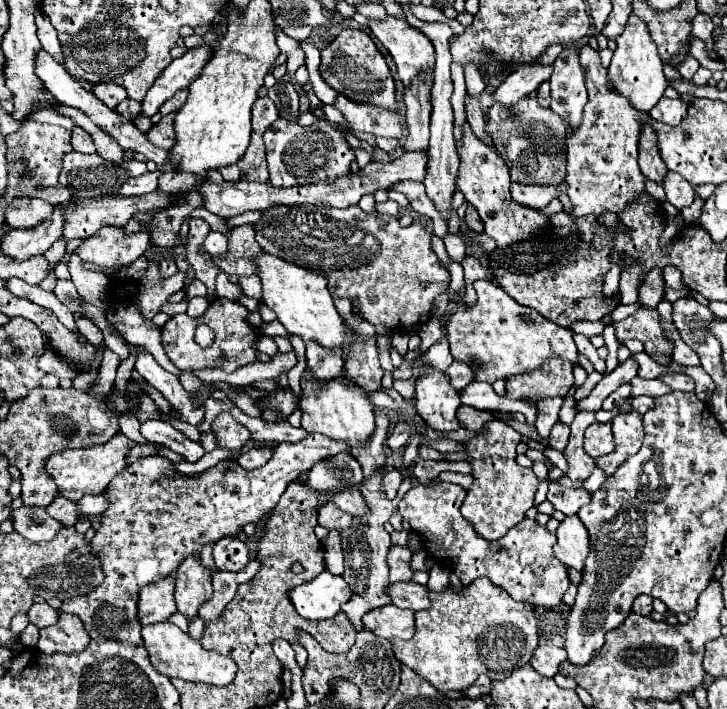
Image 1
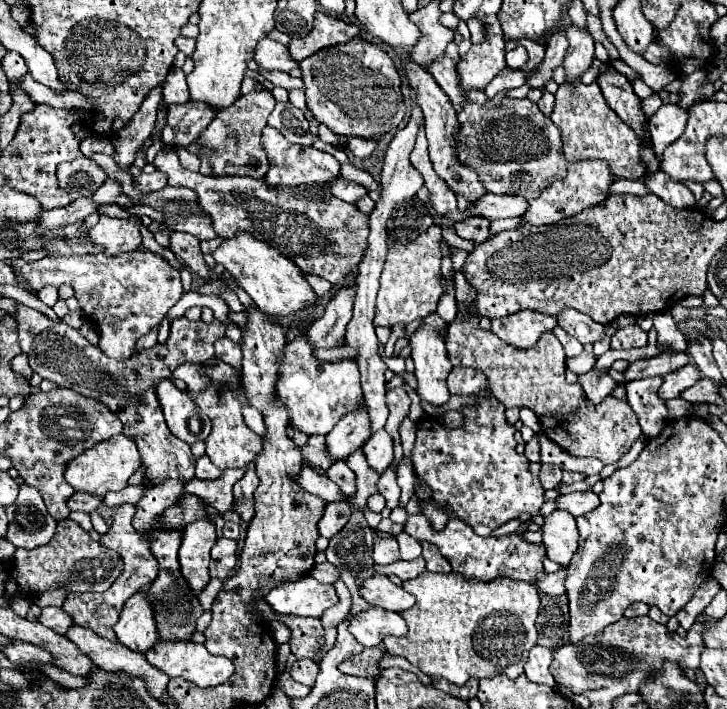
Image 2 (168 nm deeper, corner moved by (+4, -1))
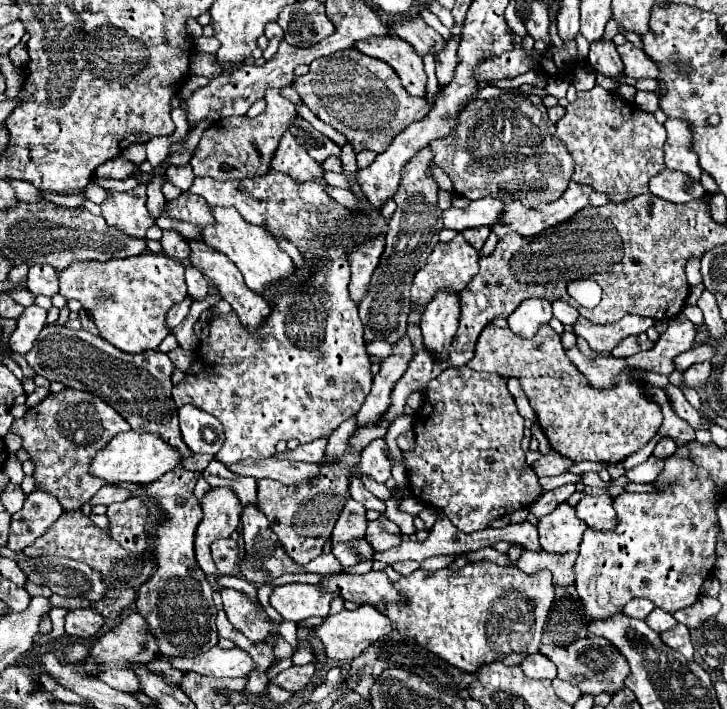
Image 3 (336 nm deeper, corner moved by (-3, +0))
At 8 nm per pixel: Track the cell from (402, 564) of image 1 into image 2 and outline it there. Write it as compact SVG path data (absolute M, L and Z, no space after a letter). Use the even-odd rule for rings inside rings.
M377 533L377 541L375 541L375 553L373 559L377 565L391 565L395 561L399 561L399 545L395 541L395 537L381 537Z

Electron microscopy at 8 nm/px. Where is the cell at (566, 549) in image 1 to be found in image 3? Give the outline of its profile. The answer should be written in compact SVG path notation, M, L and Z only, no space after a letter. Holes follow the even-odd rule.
M568 502L556 506L556 510L538 520L540 546L546 552L564 554L576 552L580 546L580 538L584 536L586 524L576 516L576 508Z

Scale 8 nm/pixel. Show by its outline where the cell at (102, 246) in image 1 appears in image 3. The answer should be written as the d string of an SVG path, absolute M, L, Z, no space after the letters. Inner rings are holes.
M138 184L136 188L128 192L110 190L108 198L100 206L102 206L102 216L108 222L108 226L116 226L130 236L144 238L146 230L154 224L154 218L150 216L146 208L144 184Z

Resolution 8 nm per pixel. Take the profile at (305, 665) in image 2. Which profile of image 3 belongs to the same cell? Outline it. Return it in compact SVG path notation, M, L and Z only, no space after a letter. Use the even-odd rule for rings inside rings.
M312 662L304 664L304 666L292 666L292 668L280 672L270 682L276 684L276 686L280 686L280 688L284 688L284 690L288 690L288 692L298 692L298 690L302 690L304 686L310 684L310 678L312 678L314 670L316 668L314 668Z

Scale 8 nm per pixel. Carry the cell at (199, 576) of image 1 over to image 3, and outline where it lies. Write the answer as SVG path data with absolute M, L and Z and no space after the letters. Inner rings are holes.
M210 488L204 498L200 500L202 504L202 510L204 510L204 518L202 522L198 524L198 530L196 530L196 560L200 564L200 568L206 572L206 574L216 574L216 566L212 562L212 556L210 556L210 544L218 538L228 538L234 530L238 530L240 526L240 500L238 496L234 494L232 488Z

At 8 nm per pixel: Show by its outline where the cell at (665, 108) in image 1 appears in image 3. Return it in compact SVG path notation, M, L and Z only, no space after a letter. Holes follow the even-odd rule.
M668 118L664 128L668 132L668 138L664 144L666 168L680 170L698 180L702 174L702 168L698 166L698 154L690 150L690 140L692 140L692 130L688 130L690 124L684 120Z

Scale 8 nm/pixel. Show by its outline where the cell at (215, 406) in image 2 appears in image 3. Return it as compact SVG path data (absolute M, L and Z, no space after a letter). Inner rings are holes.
M340 242L322 244L312 256L310 276L276 292L270 314L256 332L248 332L236 312L210 320L210 334L200 342L196 360L184 372L184 380L172 388L172 398L178 408L192 404L222 422L226 442L216 454L222 464L234 464L246 458L270 458L276 454L276 442L280 440L296 438L300 444L308 444L316 438L330 436L346 418L360 410L372 386L372 372L362 338L358 304L348 294L348 278L346 246Z

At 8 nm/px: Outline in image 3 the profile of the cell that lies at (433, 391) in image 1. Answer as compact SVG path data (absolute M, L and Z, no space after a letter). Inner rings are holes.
M438 290L432 302L424 308L422 314L422 334L424 334L424 346L434 352L438 358L448 356L448 346L452 344L452 338L458 328L458 316L460 316L460 296L452 290Z

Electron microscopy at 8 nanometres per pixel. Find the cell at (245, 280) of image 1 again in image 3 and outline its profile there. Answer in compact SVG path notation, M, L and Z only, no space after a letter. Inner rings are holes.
M164 230L164 236L162 236L160 242L162 242L162 248L164 248L166 256L170 256L174 260L188 260L190 246L182 238L180 232L176 232L176 230Z

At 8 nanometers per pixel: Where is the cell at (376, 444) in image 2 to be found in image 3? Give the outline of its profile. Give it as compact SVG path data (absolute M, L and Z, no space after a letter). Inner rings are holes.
M382 438L378 440L372 440L364 452L362 452L362 460L358 464L358 472L362 476L368 476L368 478L374 478L376 482L386 482L392 474L392 466L390 466L390 460L386 458L384 454L384 448L386 448L386 442Z

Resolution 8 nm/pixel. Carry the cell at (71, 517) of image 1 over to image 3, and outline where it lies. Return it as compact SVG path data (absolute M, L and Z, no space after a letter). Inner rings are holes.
M108 484L108 486L100 488L90 502L92 502L92 504L104 504L104 506L108 506L108 504L114 504L114 502L124 502L124 500L128 500L128 498L132 498L132 492L130 492L130 490Z

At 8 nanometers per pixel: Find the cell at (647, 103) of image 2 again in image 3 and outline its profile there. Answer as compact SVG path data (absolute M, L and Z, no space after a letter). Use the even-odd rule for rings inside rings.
M600 86L578 92L576 102L566 106L566 116L556 124L556 138L566 144L576 160L572 180L604 192L614 204L649 193L650 178L666 168L662 150L666 142L664 126L656 122L654 114L616 98L616 94Z

